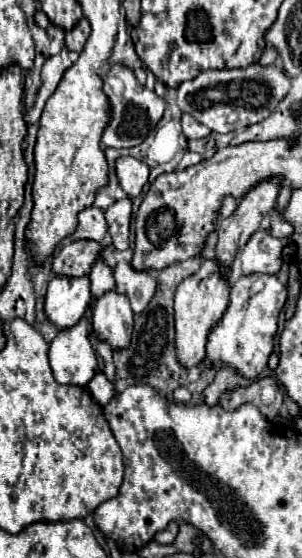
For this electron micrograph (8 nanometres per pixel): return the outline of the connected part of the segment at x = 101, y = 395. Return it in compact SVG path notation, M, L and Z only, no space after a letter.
M97 372L93 376L93 380L87 384L87 390L91 392L93 400L99 404L99 406L107 406L107 402L115 396L115 386L105 378L103 372Z

